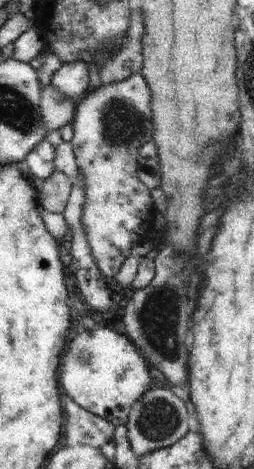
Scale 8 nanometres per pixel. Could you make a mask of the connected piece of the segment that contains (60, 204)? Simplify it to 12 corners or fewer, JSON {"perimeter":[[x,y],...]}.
{"perimeter":[[54,170],[42,183],[38,201],[48,213],[65,210],[68,176]]}

